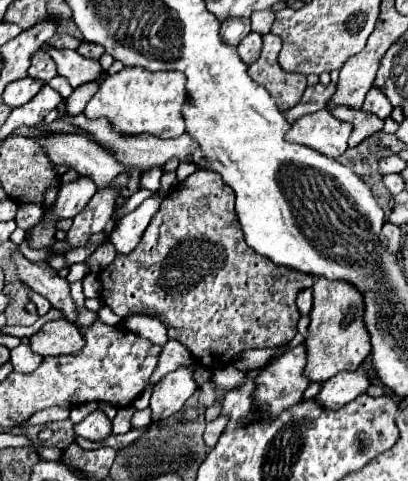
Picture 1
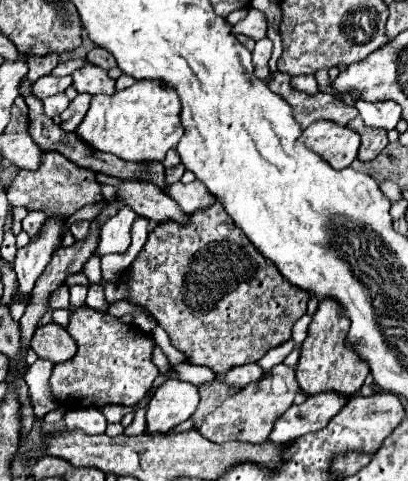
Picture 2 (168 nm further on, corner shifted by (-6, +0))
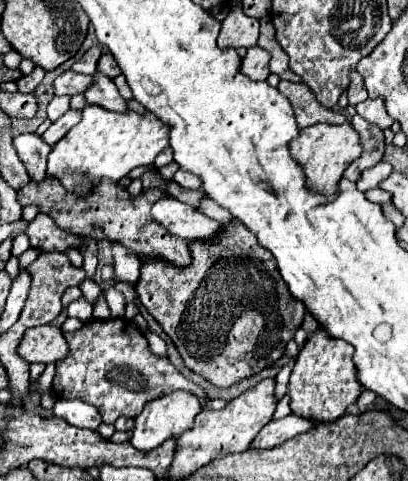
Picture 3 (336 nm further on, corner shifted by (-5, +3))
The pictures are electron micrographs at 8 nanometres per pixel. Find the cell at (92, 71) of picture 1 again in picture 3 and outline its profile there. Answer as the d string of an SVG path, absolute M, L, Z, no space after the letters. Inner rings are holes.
M99 72L95 74L95 84L85 92L85 100L87 104L97 104L111 112L129 112L129 106L121 98L115 82L107 76L101 76Z

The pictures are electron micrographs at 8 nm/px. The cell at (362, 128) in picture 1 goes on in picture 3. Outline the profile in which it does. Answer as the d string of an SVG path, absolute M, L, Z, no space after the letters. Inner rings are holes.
M359 114L353 116L351 120L353 128L357 130L357 134L361 136L361 144L363 144L363 154L345 170L345 178L349 178L351 182L357 182L361 178L361 172L375 166L385 152L385 142L383 142L383 130L377 128L375 124L369 124L365 118L361 118Z

